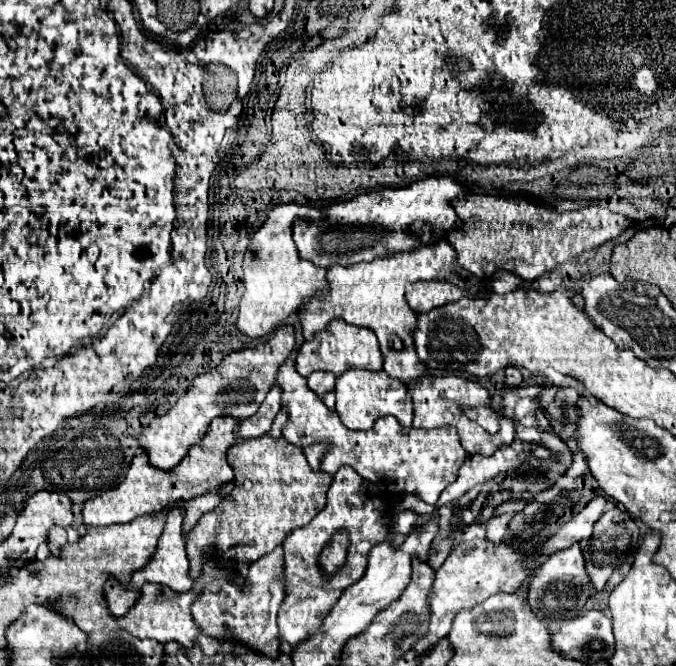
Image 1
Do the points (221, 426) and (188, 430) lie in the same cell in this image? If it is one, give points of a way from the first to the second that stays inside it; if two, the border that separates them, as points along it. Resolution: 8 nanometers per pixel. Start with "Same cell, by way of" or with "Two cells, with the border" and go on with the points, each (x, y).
Two cells, with the border (174, 467), (182, 462), (182, 459), (190, 452), (194, 445), (204, 440), (212, 421), (216, 417), (232, 416), (241, 422)

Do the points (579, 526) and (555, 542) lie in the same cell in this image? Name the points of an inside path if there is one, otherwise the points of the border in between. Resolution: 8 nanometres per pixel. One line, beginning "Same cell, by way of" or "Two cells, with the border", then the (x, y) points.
Same cell, by way of (566, 532)

